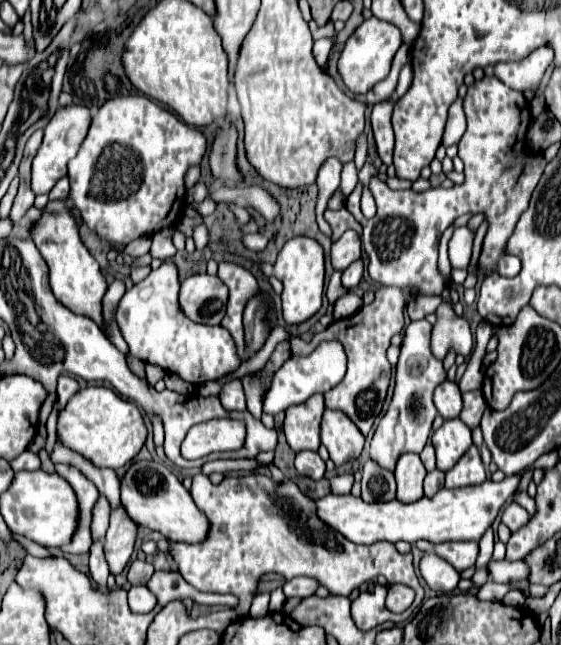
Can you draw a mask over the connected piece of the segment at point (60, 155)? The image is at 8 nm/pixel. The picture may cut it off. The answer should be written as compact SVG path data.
M71 104L63 106L55 112L51 122L45 128L45 138L43 144L33 158L33 178L31 178L31 188L35 194L49 194L49 190L55 186L59 178L67 174L67 162L79 152L79 146L83 144L83 138L87 136L87 130L91 126L91 112L85 106Z

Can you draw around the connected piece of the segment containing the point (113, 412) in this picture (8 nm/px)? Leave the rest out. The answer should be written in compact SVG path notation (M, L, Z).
M89 386L79 390L63 410L59 410L59 424L57 434L65 446L77 450L85 458L89 458L97 466L107 468L123 468L129 464L139 450L145 446L149 436L145 416L135 406L135 402L121 398L107 386Z

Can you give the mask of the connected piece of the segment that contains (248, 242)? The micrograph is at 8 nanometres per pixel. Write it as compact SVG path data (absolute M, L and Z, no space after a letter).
M247 234L247 236L243 238L243 244L245 244L247 248L251 248L251 250L257 250L257 252L265 250L265 248L267 248L267 242L269 242L269 238L267 238L265 234Z

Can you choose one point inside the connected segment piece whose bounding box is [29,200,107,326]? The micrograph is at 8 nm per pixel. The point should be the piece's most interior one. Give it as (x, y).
(76, 280)

